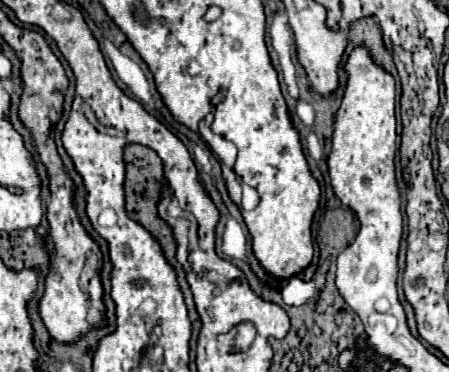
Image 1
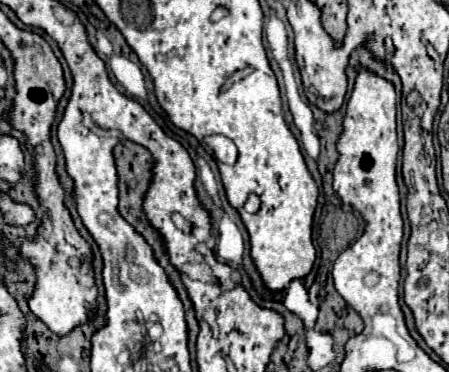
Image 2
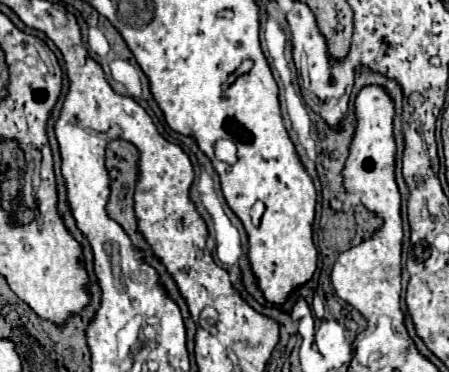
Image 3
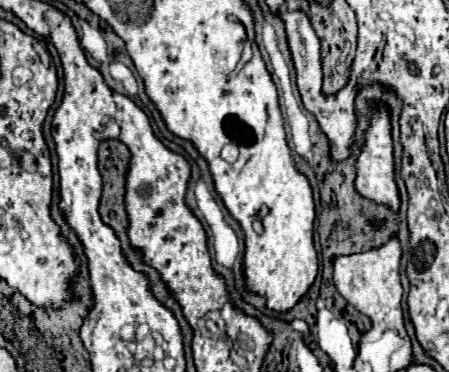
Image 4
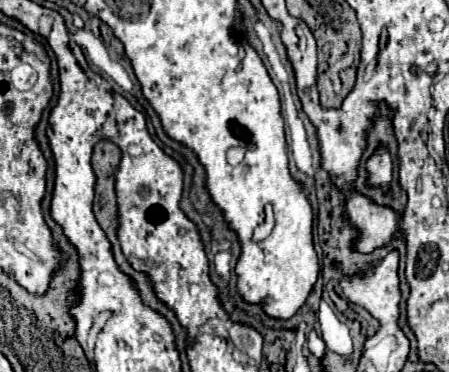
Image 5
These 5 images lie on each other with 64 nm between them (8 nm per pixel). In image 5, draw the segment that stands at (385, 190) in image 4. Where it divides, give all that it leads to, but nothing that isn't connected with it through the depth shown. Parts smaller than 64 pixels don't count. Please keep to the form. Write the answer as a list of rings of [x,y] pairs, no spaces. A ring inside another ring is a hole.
[[[380,148],[368,160],[368,172],[370,172],[370,184],[380,184],[382,188],[388,188],[388,182],[392,180],[392,160],[388,150]]]

